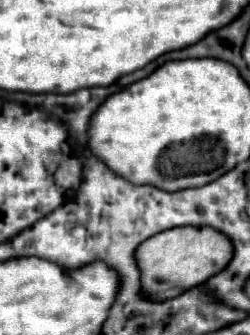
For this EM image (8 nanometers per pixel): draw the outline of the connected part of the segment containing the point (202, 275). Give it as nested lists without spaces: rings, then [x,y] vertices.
[[[210,226],[170,228],[166,232],[148,238],[136,250],[138,266],[142,272],[142,290],[152,300],[176,298],[182,292],[200,286],[214,274],[222,272],[232,256],[234,256],[234,246],[230,238]]]

